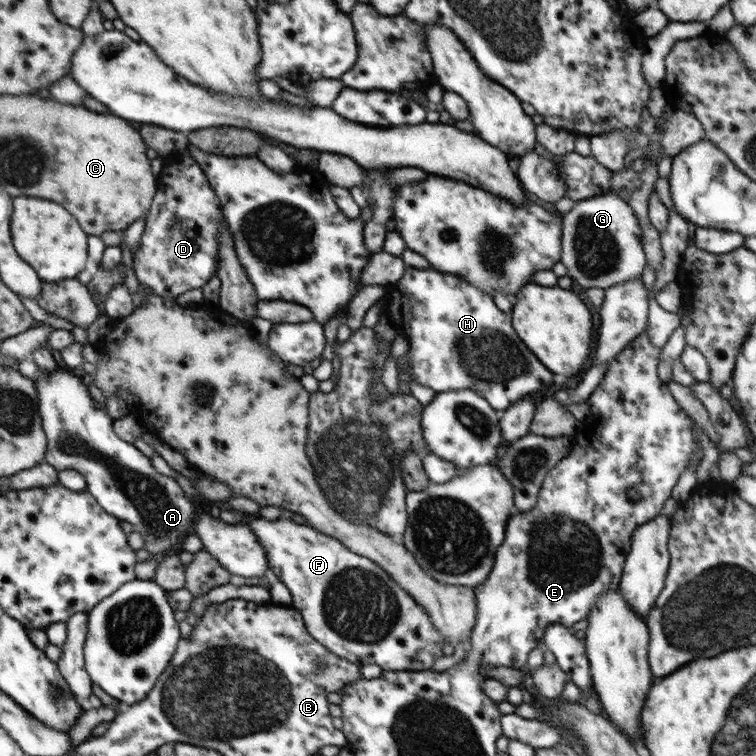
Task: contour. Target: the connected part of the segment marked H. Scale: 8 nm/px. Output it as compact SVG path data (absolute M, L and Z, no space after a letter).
M407 266L405 271L406 306L402 310L402 318L391 319L398 335L408 339L411 344L411 349L405 355L408 363L404 368L397 368L398 378L403 386L408 383L418 383L431 388L435 393L470 389L482 395L495 411L506 410L519 400L540 392L542 388L556 386L553 373L538 361L516 334L511 315L502 312L490 295L458 275L431 268L412 268L412 266Z

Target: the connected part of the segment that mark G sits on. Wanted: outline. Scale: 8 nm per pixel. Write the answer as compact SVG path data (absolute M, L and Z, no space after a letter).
M612 192L575 201L574 206L563 213L561 262L567 269L571 280L585 289L604 290L630 280L641 278L647 266L646 254L642 245L642 232L632 207Z

